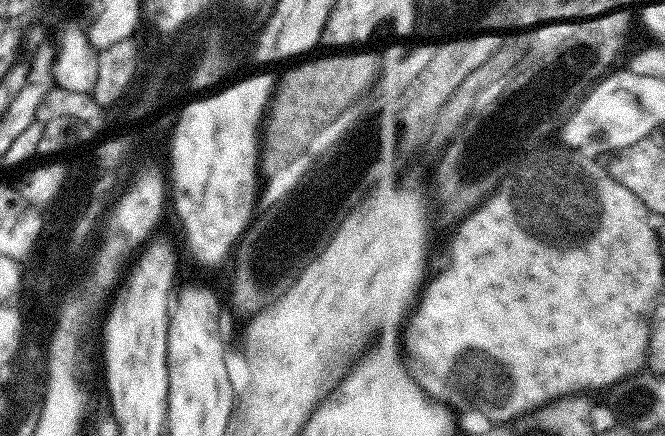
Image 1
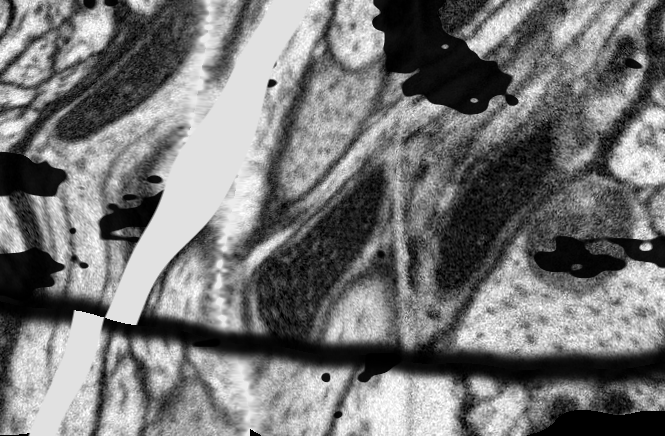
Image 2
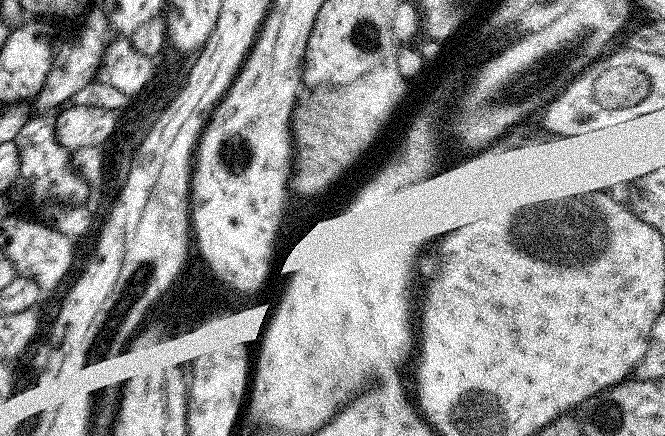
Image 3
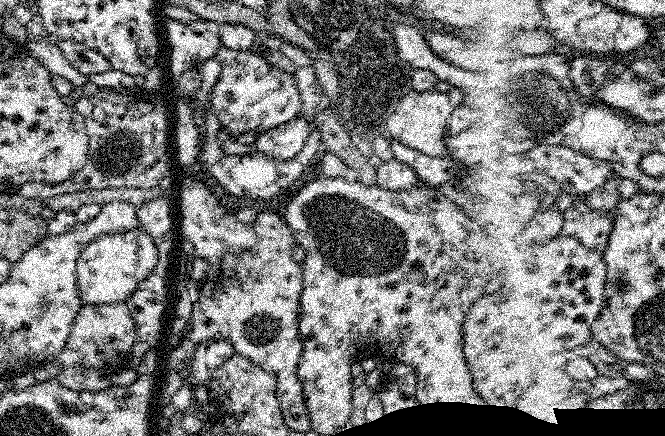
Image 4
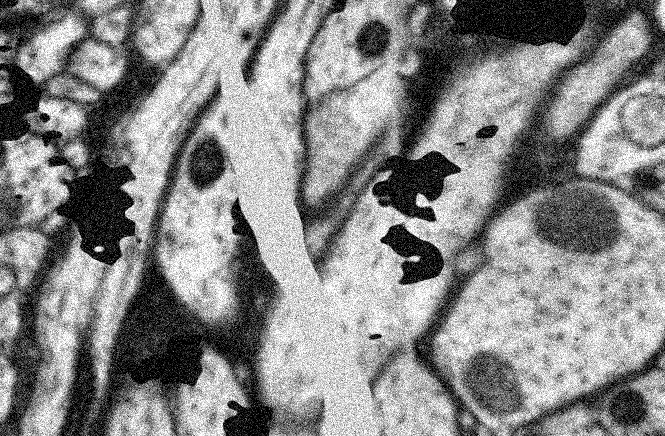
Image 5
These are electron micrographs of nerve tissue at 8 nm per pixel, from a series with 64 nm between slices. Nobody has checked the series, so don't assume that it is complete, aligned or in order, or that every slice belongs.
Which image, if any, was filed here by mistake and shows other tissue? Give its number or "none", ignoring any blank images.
4

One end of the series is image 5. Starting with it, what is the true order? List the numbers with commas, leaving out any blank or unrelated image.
5, 3, 1, 2

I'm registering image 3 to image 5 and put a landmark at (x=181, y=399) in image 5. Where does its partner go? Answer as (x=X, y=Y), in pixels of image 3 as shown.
(x=194, y=401)

